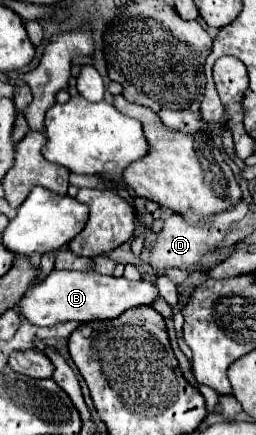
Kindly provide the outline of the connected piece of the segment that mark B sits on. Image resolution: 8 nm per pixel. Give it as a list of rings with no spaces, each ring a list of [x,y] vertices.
[[[52,270],[44,280],[32,284],[22,300],[18,302],[20,314],[34,326],[54,326],[60,322],[92,322],[92,320],[108,320],[116,318],[128,308],[136,308],[140,304],[152,306],[158,296],[158,288],[148,280],[130,282],[126,278],[100,276],[96,272],[76,272],[76,270]]]

